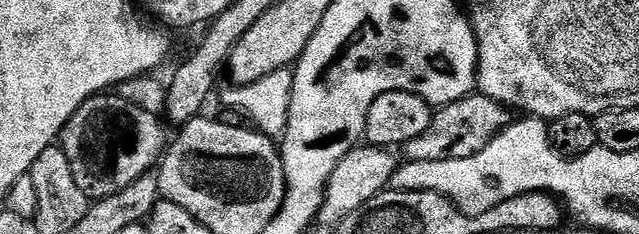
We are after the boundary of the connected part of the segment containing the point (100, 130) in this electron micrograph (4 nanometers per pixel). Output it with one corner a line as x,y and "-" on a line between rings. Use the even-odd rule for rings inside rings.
116,94
93,96
83,102
83,106
79,106
79,110
75,110
73,117
67,121
59,137
59,146
67,154
67,162
71,162
71,174
79,185
79,190
83,190
90,201
102,200
131,186
135,178
150,175
158,167
167,148
166,125
161,125
159,121
161,120
157,114
147,113

